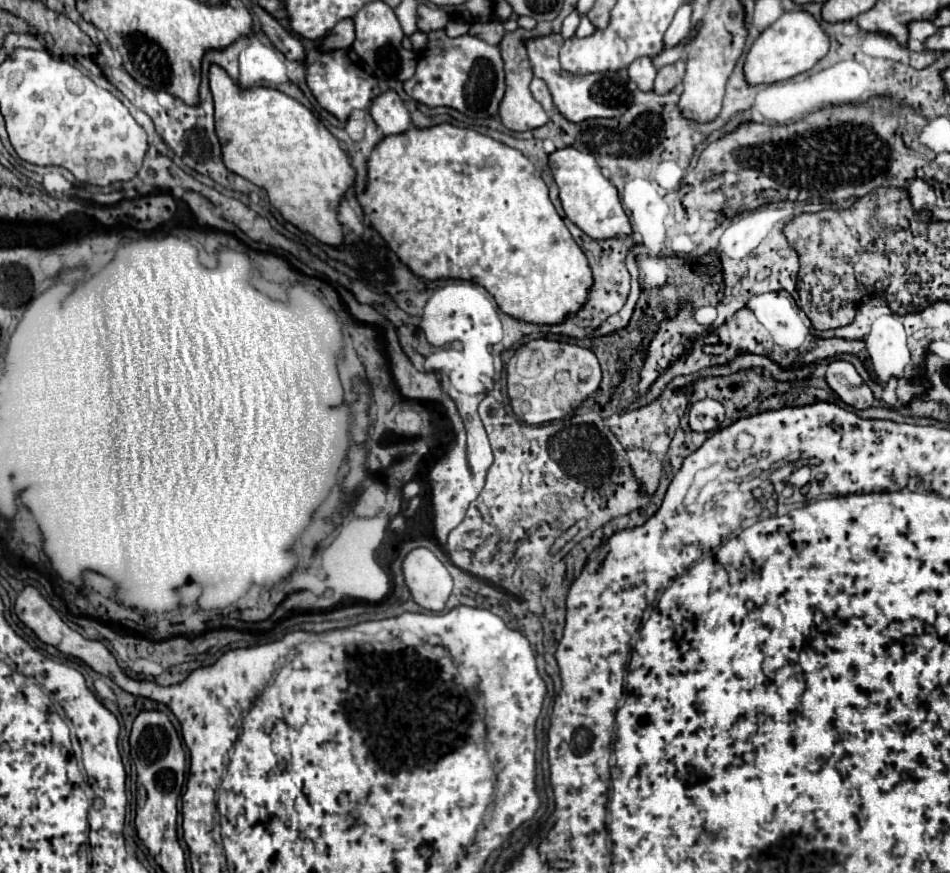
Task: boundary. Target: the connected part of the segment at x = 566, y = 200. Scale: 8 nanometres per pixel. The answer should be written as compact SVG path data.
M563 147L549 155L549 167L551 167L553 179L559 187L559 199L561 199L565 215L583 233L587 233L593 239L609 239L613 235L631 233L631 225L619 203L617 189L611 185L609 179L605 179L601 175L601 169L595 163L593 155L581 153L573 147Z

